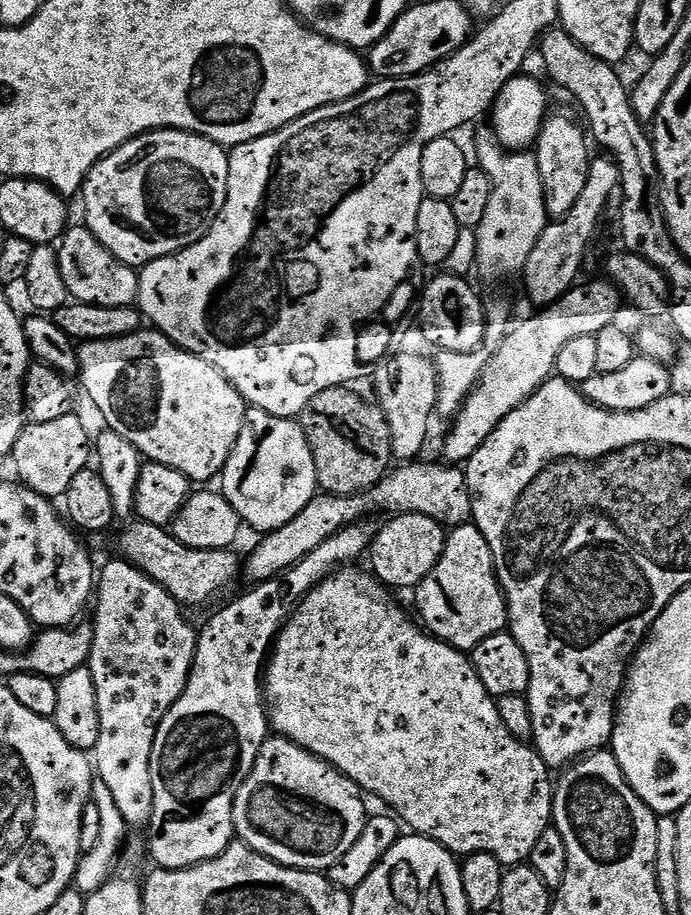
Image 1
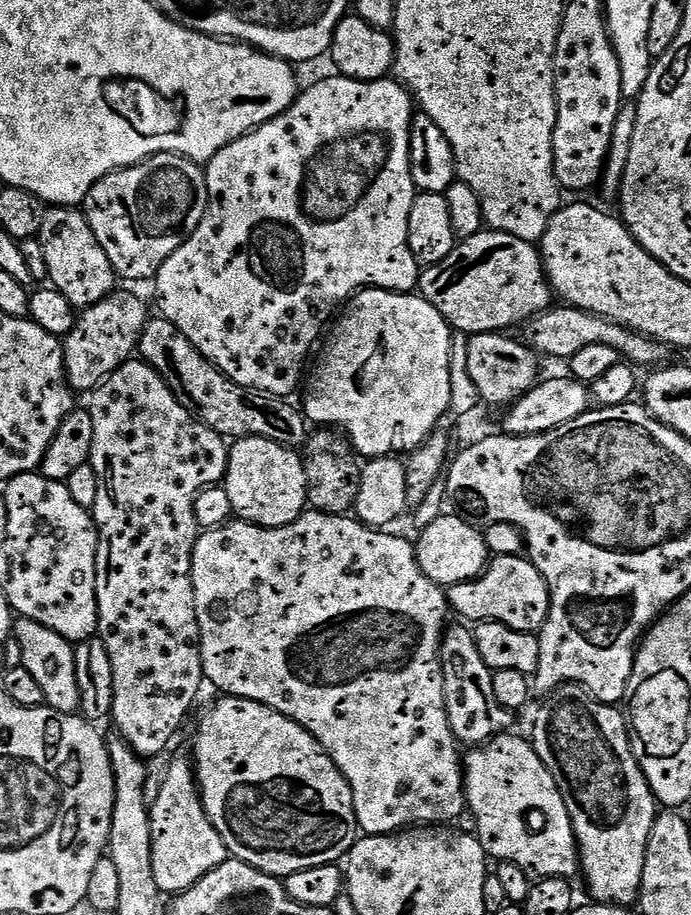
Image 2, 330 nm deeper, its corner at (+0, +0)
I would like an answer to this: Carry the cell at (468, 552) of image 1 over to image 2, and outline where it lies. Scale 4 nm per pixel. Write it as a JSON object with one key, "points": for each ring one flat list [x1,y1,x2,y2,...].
{"points":[[523,555,496,556,482,575,447,589,446,600,451,611,461,616,461,621,473,620,473,625,502,623,510,630,539,633,551,610,552,598,542,574]]}

